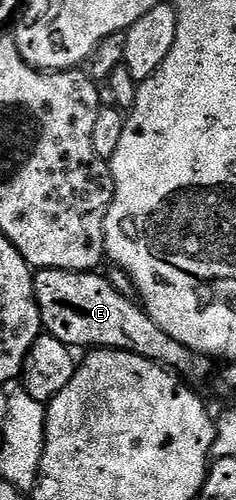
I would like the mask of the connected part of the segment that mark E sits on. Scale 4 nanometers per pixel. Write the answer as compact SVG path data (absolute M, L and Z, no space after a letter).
M42 268L33 275L40 323L47 335L66 342L73 350L115 348L121 352L137 352L192 386L202 383L211 374L213 361L209 357L190 346L182 346L182 342L174 342L132 296L122 295L107 275L100 274L96 270L67 272Z

